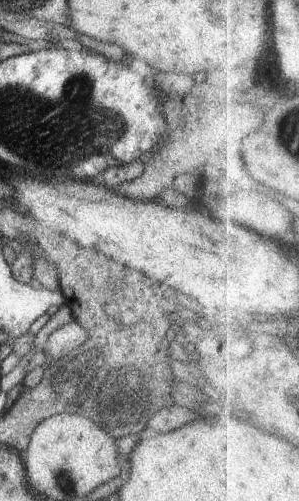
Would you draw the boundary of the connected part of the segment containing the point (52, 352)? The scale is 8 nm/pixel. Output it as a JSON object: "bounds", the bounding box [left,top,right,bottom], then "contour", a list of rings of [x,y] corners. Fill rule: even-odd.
{"bounds":[43,320,89,365],"contour":[[[75,320],[63,325],[61,329],[56,329],[43,346],[44,353],[48,358],[47,364],[51,365],[52,361],[57,361],[66,353],[71,353],[80,345],[84,345],[89,338],[88,331],[81,325],[77,325]]]}

